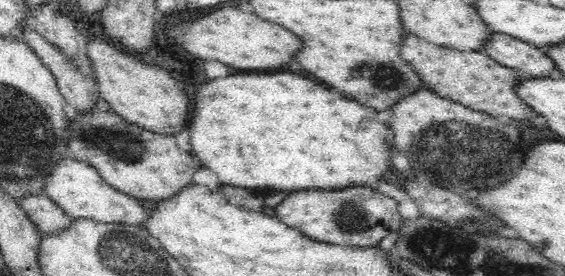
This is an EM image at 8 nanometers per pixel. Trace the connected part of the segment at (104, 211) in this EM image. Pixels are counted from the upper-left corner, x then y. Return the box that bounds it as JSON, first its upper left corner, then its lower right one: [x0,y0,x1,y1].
[43,157,149,227]

